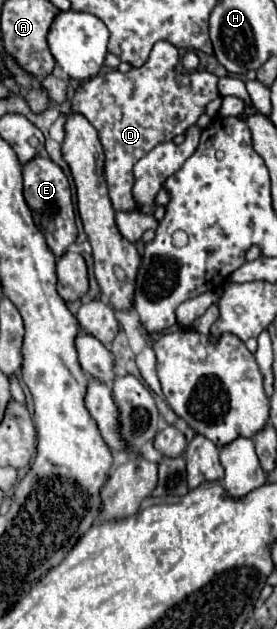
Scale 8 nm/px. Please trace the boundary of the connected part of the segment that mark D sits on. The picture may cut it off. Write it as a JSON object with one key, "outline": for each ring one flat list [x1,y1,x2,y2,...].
{"outline":[[158,42,142,68,122,74,110,70,80,84,72,98,72,112,82,114,98,132,104,148,104,178,116,210,136,210,132,194,134,164,164,140,186,132,206,112,210,100,218,98,218,76,212,72,178,72,178,48,170,42]]}

